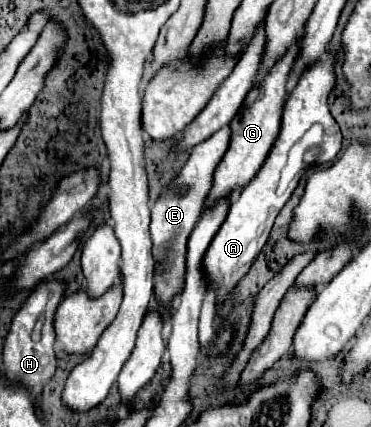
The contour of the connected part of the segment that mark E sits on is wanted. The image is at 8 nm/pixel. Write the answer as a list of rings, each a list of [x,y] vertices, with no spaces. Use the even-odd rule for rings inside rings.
[[[225,125],[223,129],[213,133],[209,139],[195,145],[179,177],[173,181],[175,187],[185,187],[187,191],[183,195],[165,193],[155,201],[151,209],[151,241],[153,241],[153,257],[157,261],[155,263],[155,301],[161,309],[171,309],[183,289],[185,271],[187,271],[187,257],[185,257],[187,237],[191,235],[195,221],[199,221],[199,213],[203,213],[203,201],[211,189],[213,171],[229,147],[229,135],[231,135],[229,125]]]

